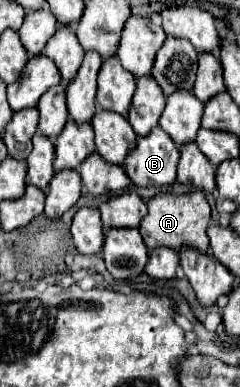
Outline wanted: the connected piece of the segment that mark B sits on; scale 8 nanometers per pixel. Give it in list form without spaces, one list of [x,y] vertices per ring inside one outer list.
[[[157,126],[155,130],[151,130],[151,134],[147,138],[139,138],[137,140],[137,148],[127,156],[125,162],[125,172],[131,178],[131,182],[139,188],[149,188],[149,186],[173,186],[177,180],[177,162],[179,162],[179,148],[175,146],[175,142],[171,142],[171,138],[167,138],[167,134]]]

